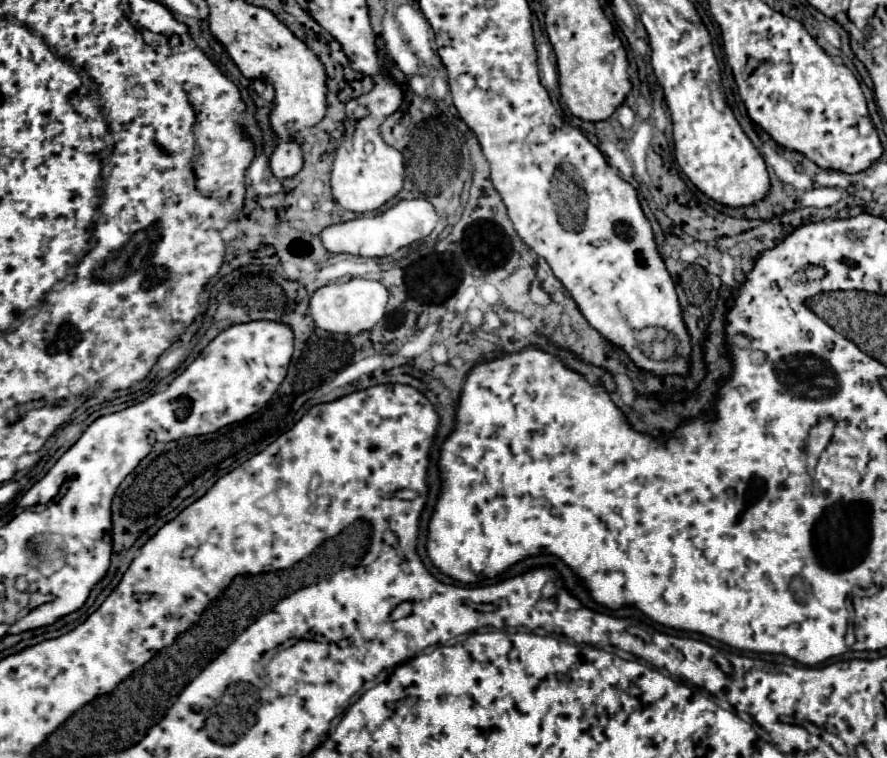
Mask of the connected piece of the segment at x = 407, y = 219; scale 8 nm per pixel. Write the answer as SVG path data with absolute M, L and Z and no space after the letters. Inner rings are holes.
M402 199L394 207L386 209L384 213L372 215L372 217L356 217L346 223L330 225L322 229L320 239L324 247L330 253L350 253L350 255L362 255L362 257L386 257L398 251L400 247L418 241L432 233L432 229L438 223L438 213L434 205L428 199Z

